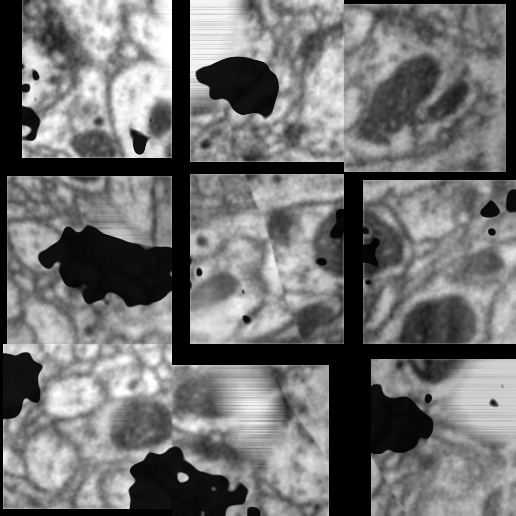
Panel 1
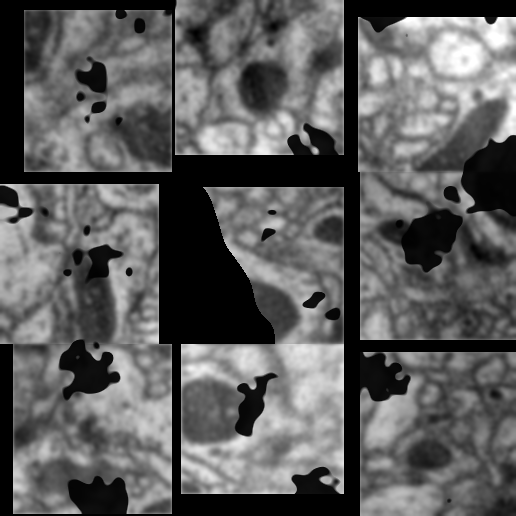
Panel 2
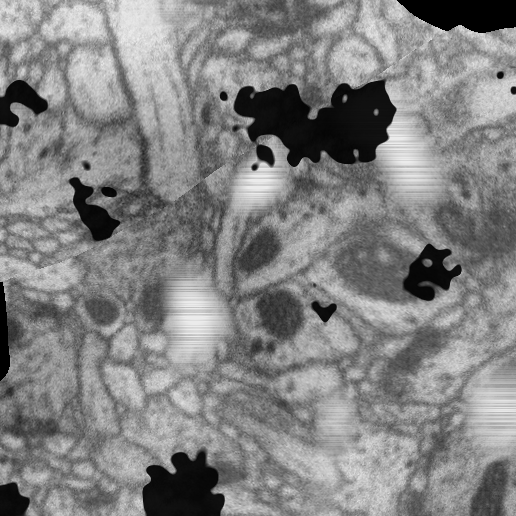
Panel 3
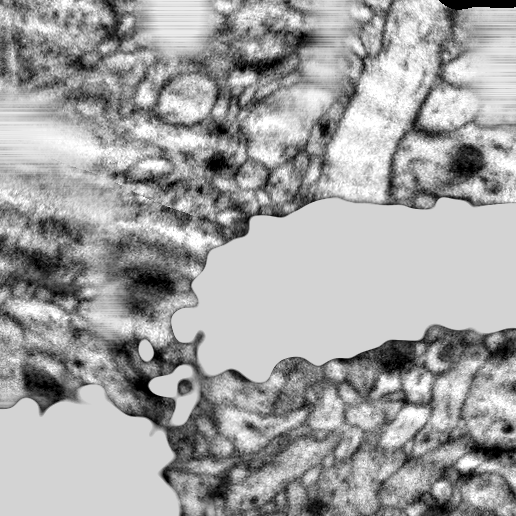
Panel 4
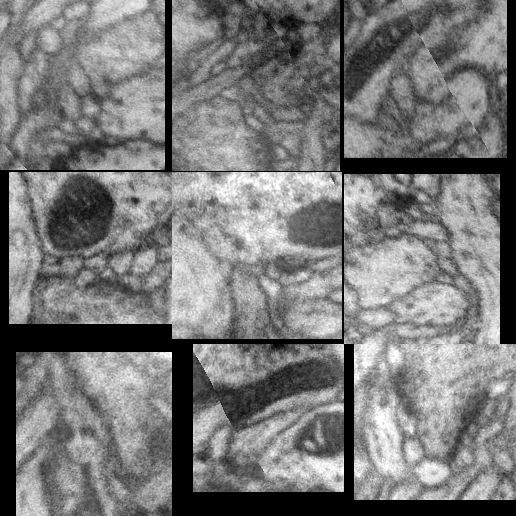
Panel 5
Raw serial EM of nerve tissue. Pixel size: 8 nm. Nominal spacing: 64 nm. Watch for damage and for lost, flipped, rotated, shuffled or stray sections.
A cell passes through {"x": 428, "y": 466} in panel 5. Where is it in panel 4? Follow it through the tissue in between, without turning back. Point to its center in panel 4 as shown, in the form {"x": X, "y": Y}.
{"x": 363, "y": 417}

